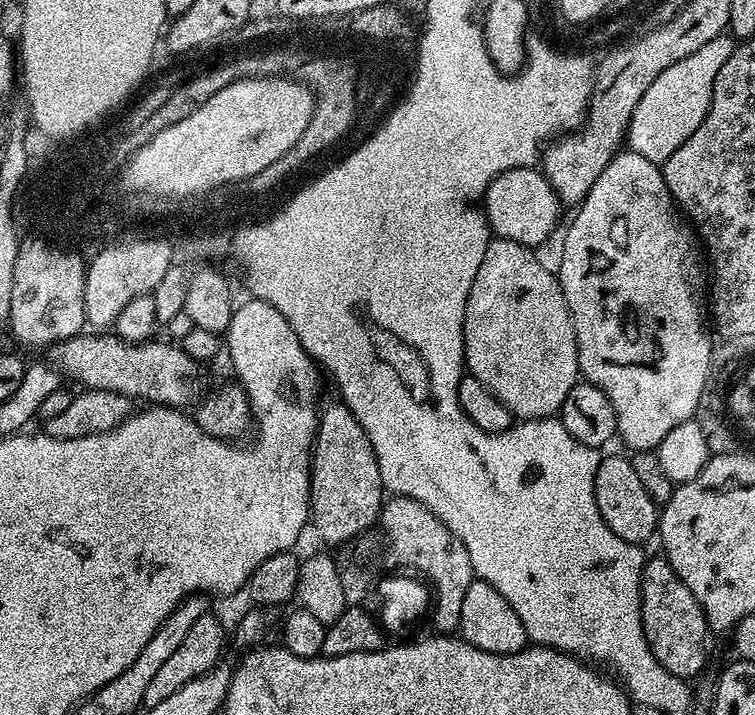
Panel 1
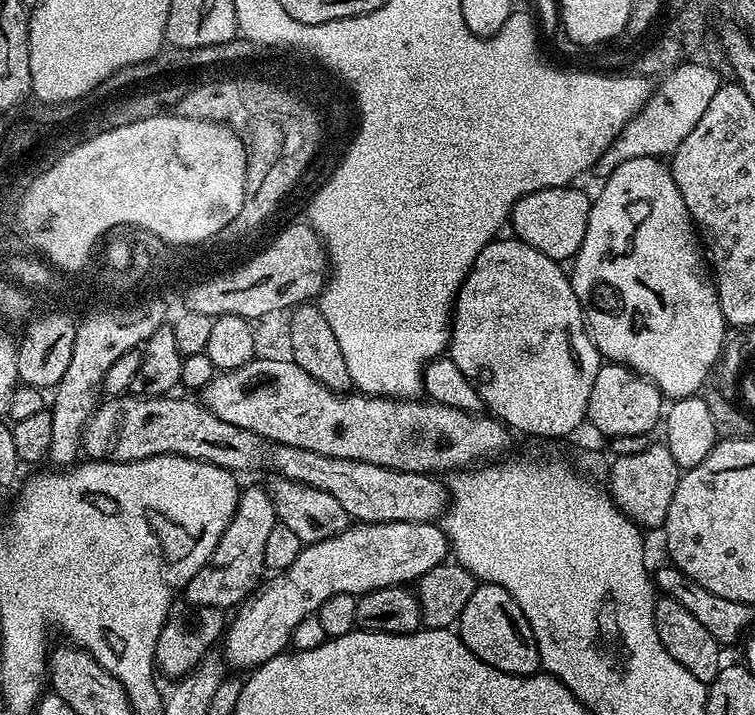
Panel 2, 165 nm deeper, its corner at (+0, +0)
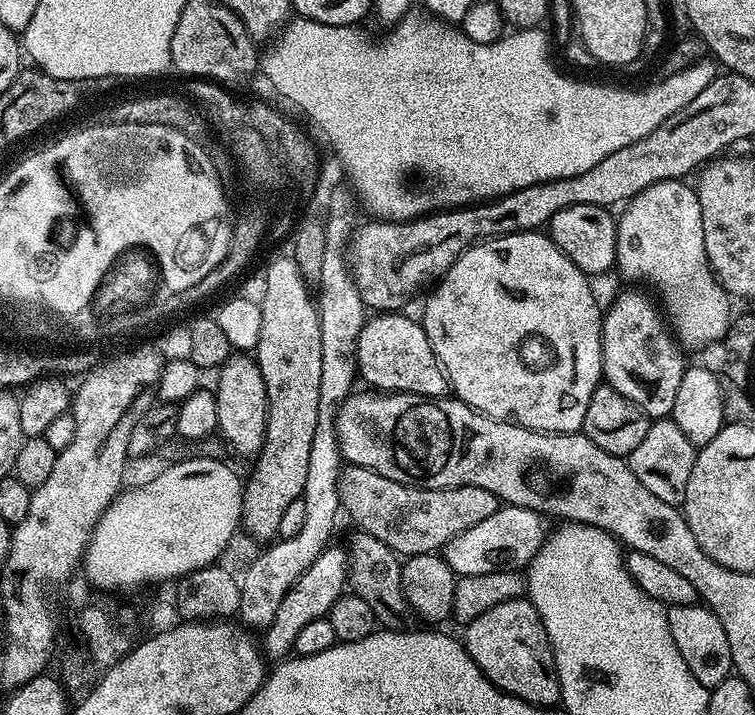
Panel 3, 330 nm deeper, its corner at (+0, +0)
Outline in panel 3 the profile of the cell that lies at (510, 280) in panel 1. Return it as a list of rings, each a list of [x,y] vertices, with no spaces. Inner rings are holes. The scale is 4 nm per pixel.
[[[540,230],[498,236],[495,240],[481,240],[473,248],[467,248],[458,258],[458,262],[454,262],[454,266],[450,266],[450,270],[441,276],[431,289],[432,297],[425,302],[422,317],[424,332],[428,336],[436,359],[440,361],[440,367],[448,378],[455,399],[476,409],[483,416],[521,424],[523,428],[533,428],[536,432],[580,432],[586,418],[586,406],[590,406],[594,390],[602,383],[604,363],[600,345],[602,308],[596,305],[596,296],[588,283],[590,280],[586,273],[578,266],[574,266],[574,262],[570,262],[568,255],[552,241],[551,236]]]

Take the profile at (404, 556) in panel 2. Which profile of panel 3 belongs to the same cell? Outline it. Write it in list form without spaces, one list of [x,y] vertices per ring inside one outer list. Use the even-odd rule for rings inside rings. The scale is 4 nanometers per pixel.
[[[513,504],[497,507],[496,512],[490,514],[490,518],[486,518],[483,522],[478,522],[478,526],[470,526],[470,530],[462,530],[462,534],[450,538],[450,542],[445,544],[442,549],[442,555],[450,566],[450,570],[455,572],[457,577],[527,569],[528,565],[532,563],[532,559],[536,557],[536,551],[546,539],[544,524],[540,520],[543,520],[541,513],[529,508]]]

